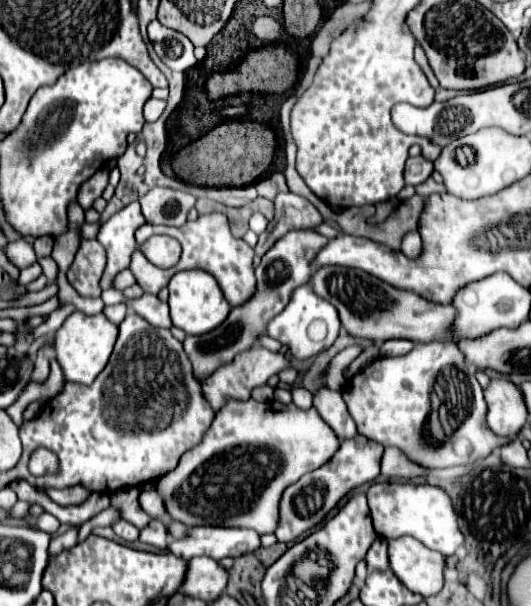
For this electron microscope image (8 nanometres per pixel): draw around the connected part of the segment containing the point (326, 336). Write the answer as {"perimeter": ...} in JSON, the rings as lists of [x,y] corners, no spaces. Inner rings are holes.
{"perimeter":[[[303,284],[299,286],[293,296],[291,296],[291,302],[287,304],[287,308],[283,312],[279,312],[273,320],[269,320],[269,328],[267,328],[267,334],[275,340],[279,340],[281,344],[285,344],[291,352],[293,358],[297,360],[305,360],[305,358],[311,358],[311,356],[317,356],[319,352],[327,350],[339,336],[339,328],[341,328],[341,322],[339,322],[339,316],[337,316],[337,310],[333,304],[329,304],[327,300],[319,298],[309,284]]]}

